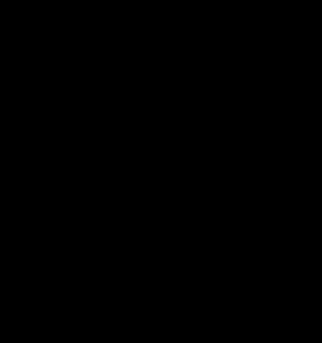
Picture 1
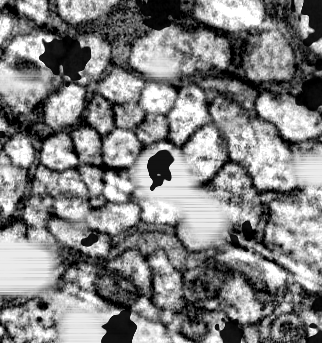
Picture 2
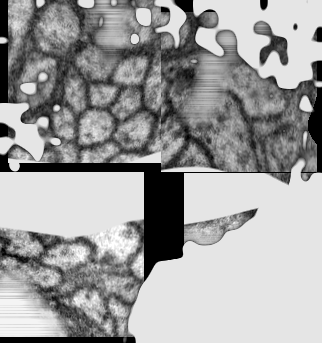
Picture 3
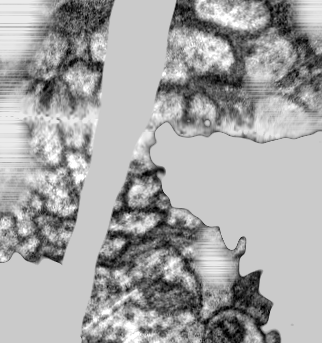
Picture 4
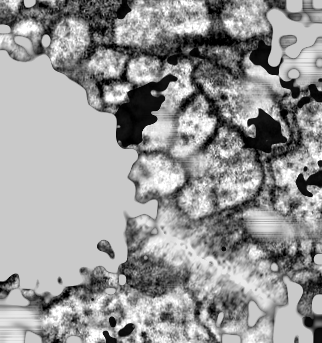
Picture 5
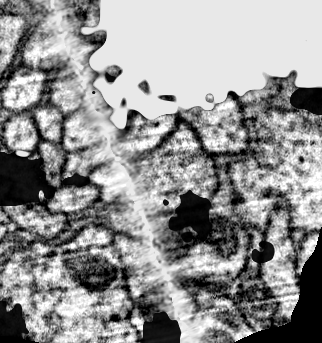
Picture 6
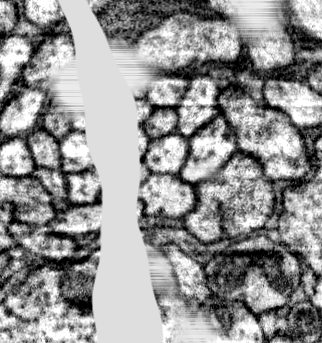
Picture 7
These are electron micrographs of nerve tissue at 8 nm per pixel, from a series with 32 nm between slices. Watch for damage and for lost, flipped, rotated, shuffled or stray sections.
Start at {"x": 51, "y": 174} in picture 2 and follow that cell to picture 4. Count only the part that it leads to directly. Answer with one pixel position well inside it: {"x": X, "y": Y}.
{"x": 53, "y": 184}

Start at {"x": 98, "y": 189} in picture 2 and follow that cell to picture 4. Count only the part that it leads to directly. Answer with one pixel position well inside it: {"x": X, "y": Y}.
{"x": 81, "y": 169}

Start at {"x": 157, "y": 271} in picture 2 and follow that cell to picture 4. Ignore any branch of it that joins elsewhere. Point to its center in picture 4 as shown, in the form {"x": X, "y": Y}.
{"x": 217, "y": 291}

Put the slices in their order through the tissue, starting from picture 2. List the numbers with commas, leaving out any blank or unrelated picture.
2, 7, 5, 3, 6, 4

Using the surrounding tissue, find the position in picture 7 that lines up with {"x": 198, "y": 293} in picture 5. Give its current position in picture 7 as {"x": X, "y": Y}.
{"x": 192, "y": 302}

